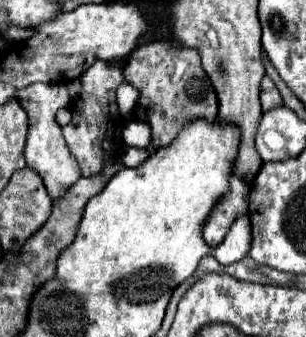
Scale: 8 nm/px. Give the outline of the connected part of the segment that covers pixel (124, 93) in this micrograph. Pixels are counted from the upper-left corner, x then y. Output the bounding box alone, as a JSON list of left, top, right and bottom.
[117,84,139,114]

